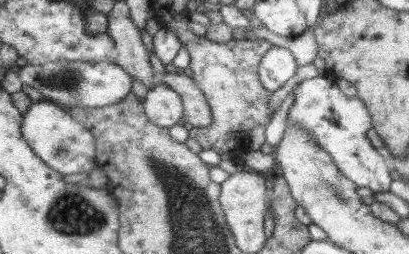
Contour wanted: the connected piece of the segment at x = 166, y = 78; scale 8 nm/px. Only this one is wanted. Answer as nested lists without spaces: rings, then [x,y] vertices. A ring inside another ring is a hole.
[[[166,71],[158,75],[162,84],[175,90],[183,102],[183,120],[190,122],[194,128],[206,128],[213,123],[210,105],[198,85],[184,73]]]

